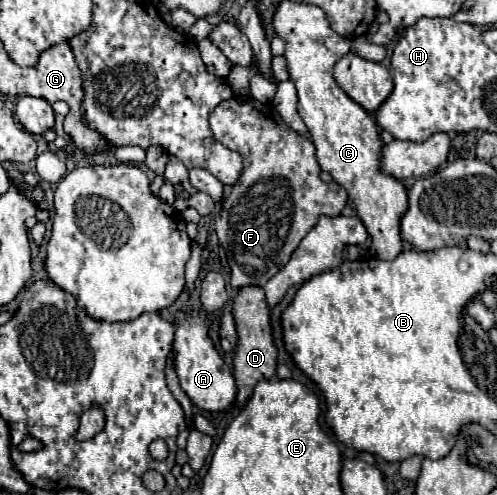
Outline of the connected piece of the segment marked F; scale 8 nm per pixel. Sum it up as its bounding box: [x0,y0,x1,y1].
[210,100,348,292]

